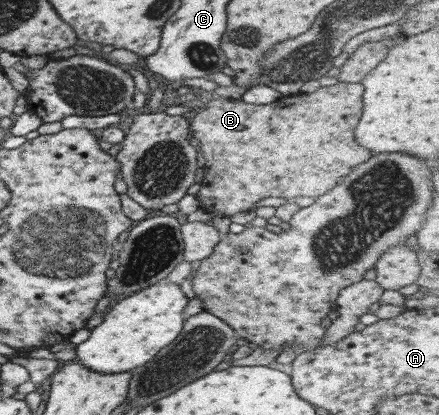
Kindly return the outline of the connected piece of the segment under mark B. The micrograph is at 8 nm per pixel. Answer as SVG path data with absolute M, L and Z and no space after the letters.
M337 82L332 86L320 86L311 93L297 93L291 96L284 96L282 99L268 103L267 105L246 104L239 100L228 98L218 98L206 103L205 108L197 113L190 122L190 138L194 141L198 152L205 159L204 175L200 181L200 187L195 197L200 204L200 208L207 212L217 213L219 216L230 216L241 211L249 211L261 199L267 197L284 198L288 201L296 197L310 197L317 199L333 186L337 185L340 179L351 171L352 167L358 166L359 163L367 161L372 155L365 147L361 147L355 137L353 137L353 128L359 121L362 112L362 95L363 86L360 83Z

